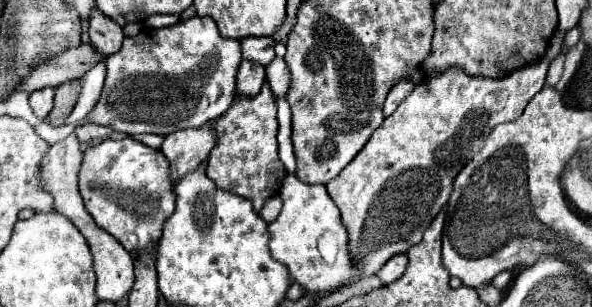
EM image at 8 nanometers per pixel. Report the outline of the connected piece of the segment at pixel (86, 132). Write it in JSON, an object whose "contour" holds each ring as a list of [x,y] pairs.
{"contour":[[[87,123],[87,125],[79,125],[79,127],[75,129],[75,135],[79,137],[81,143],[107,139],[107,137],[111,137],[111,133],[113,133],[111,127],[101,127],[101,125],[91,125],[91,123]]]}

